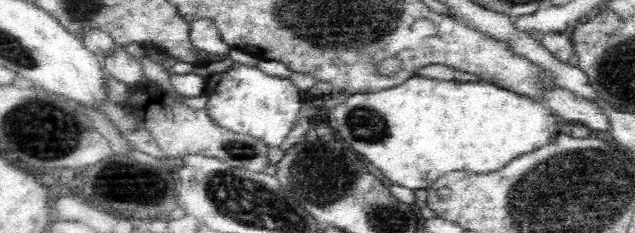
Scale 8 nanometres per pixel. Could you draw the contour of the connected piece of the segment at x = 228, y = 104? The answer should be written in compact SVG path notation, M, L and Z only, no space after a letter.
M233 63L224 72L207 78L206 110L212 121L232 133L252 137L270 147L280 147L300 117L298 113L306 94L300 91L290 78L268 75L257 66Z

